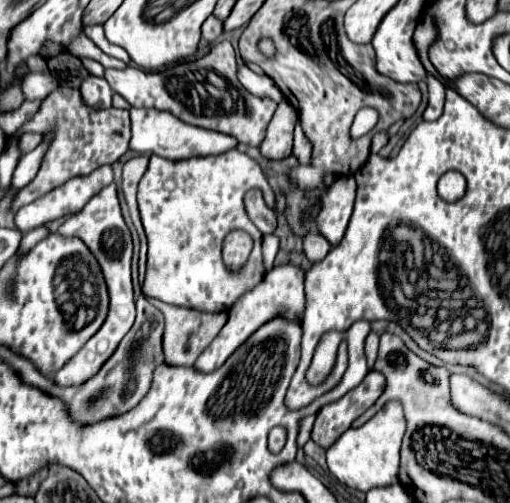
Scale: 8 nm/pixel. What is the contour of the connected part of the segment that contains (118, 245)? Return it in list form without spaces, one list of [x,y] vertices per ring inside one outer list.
[[[116,183],[106,185],[100,193],[96,193],[82,211],[74,213],[70,219],[66,219],[60,229],[60,235],[76,235],[86,243],[88,249],[92,249],[96,261],[100,263],[104,281],[108,285],[108,295],[110,295],[110,309],[106,315],[106,321],[102,327],[96,331],[94,337],[86,341],[86,345],[54,375],[54,381],[58,385],[78,385],[86,379],[90,379],[100,367],[110,353],[118,347],[118,341],[128,333],[130,325],[134,323],[134,297],[132,297],[132,279],[130,279],[130,261],[132,261],[132,235],[130,229],[124,223],[120,201],[118,201],[118,191]]]

